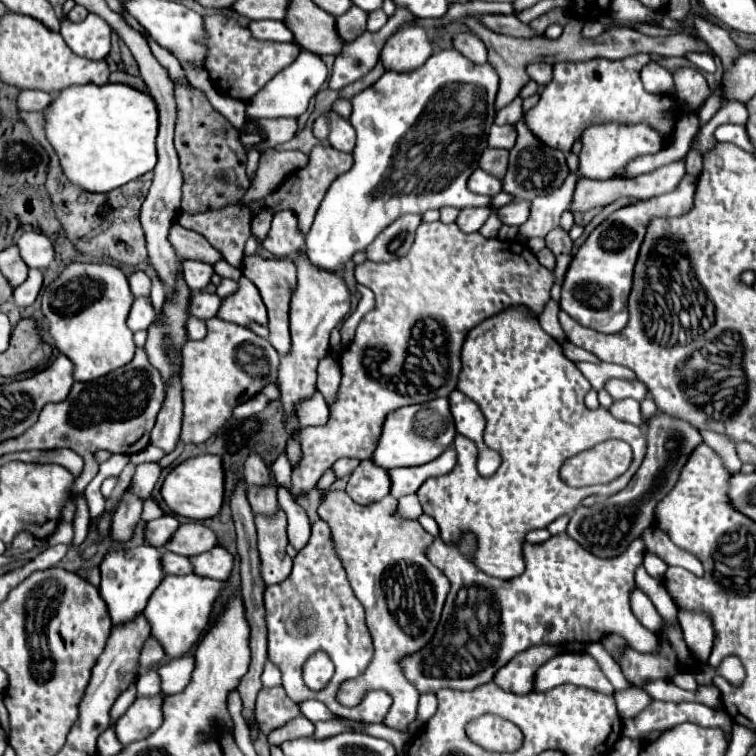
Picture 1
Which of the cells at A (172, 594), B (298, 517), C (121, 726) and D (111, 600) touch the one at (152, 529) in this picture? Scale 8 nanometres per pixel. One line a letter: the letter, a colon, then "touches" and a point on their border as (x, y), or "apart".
A: apart
B: apart
C: apart
D: touches (153, 546)

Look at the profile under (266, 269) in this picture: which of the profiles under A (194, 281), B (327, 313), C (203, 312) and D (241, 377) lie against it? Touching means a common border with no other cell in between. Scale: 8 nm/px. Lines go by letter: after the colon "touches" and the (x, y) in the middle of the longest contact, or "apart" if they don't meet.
A: apart
B: touches (289, 305)
C: apart
D: touches (274, 348)

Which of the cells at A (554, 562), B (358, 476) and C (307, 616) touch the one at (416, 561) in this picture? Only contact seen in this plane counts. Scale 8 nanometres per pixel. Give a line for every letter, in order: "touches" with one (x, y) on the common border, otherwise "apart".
A: touches (437, 623)
B: touches (363, 504)
C: touches (367, 628)

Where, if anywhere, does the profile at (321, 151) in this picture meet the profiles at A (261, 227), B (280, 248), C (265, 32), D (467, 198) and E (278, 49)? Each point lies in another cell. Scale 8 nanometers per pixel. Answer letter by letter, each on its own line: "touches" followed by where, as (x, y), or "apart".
A: touches (263, 212)
B: touches (295, 216)
C: apart
D: touches (326, 192)
E: apart

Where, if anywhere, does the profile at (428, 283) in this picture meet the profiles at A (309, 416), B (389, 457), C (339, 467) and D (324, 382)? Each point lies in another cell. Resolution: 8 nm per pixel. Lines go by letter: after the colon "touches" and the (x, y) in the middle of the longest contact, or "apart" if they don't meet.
A: touches (320, 424)
B: touches (398, 408)
C: touches (344, 457)
D: touches (339, 381)

